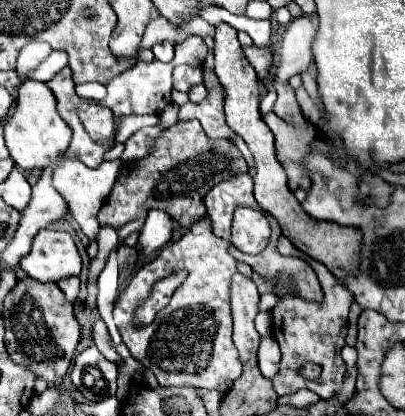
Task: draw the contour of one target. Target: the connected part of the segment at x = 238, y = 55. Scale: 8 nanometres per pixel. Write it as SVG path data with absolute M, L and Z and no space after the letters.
M227 24L217 26L215 34L215 74L225 90L225 116L227 124L245 140L245 144L251 148L253 158L255 158L255 200L257 204L265 210L271 212L277 222L281 224L283 234L291 240L293 246L297 246L301 252L309 254L311 258L319 260L325 264L335 278L347 278L349 274L359 272L359 254L361 254L361 244L363 244L363 232L353 226L337 226L335 222L321 222L311 218L293 192L287 188L287 178L285 170L279 166L275 158L275 142L271 130L265 126L261 112L259 112L259 78L245 58L241 44L237 40L237 30L229 28Z

